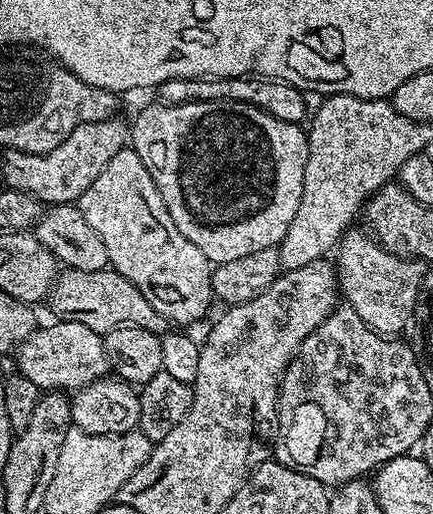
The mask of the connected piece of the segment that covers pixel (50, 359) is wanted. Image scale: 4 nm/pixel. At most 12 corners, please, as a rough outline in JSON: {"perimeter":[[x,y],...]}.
{"perimeter":[[75,319],[35,329],[17,374],[73,393],[111,370],[97,331]]}

